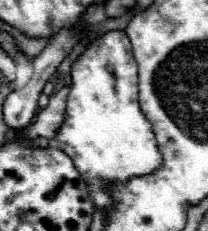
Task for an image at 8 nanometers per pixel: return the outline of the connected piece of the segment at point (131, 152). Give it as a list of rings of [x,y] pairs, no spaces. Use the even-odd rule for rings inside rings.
[[[110,30],[94,38],[72,64],[66,120],[58,130],[56,142],[88,182],[94,206],[100,210],[110,210],[114,204],[108,184],[152,174],[162,164],[150,122],[140,112],[136,90],[138,68],[130,40],[122,30]]]

